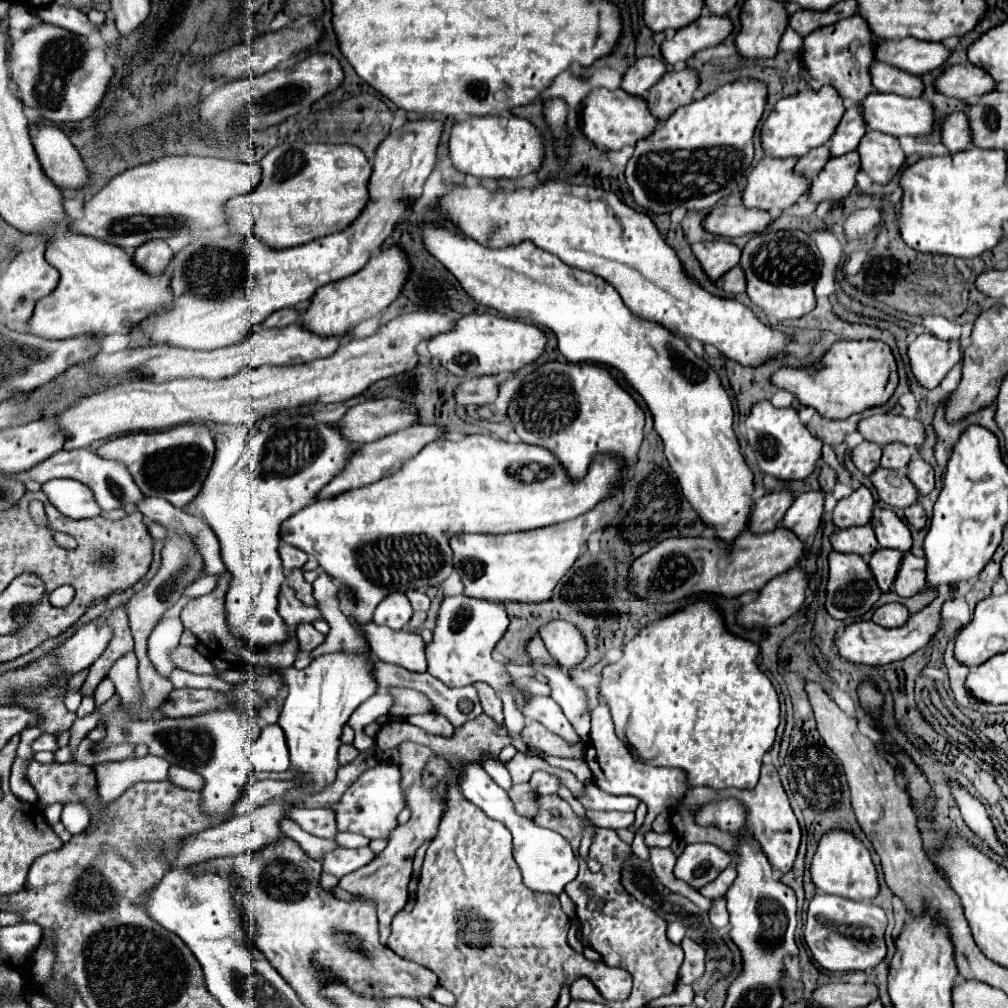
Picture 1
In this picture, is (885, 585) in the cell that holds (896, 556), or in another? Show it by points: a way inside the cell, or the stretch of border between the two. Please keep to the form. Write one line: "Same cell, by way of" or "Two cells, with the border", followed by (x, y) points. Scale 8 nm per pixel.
Same cell, by way of (891, 571)

